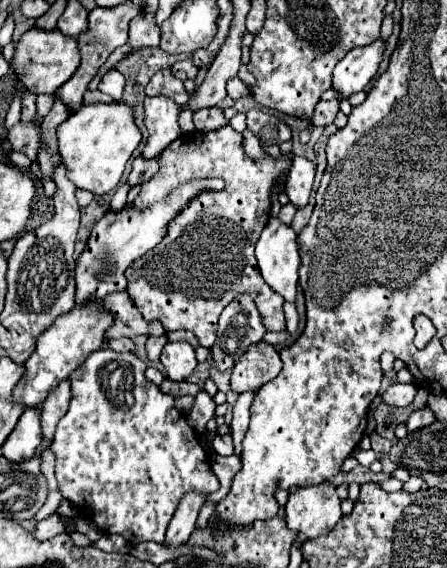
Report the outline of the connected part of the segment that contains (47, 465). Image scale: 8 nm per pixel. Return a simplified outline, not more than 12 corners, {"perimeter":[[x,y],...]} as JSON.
{"perimeter":[[53,453],[41,455],[41,473],[49,483],[49,493],[57,489],[53,473]]}

